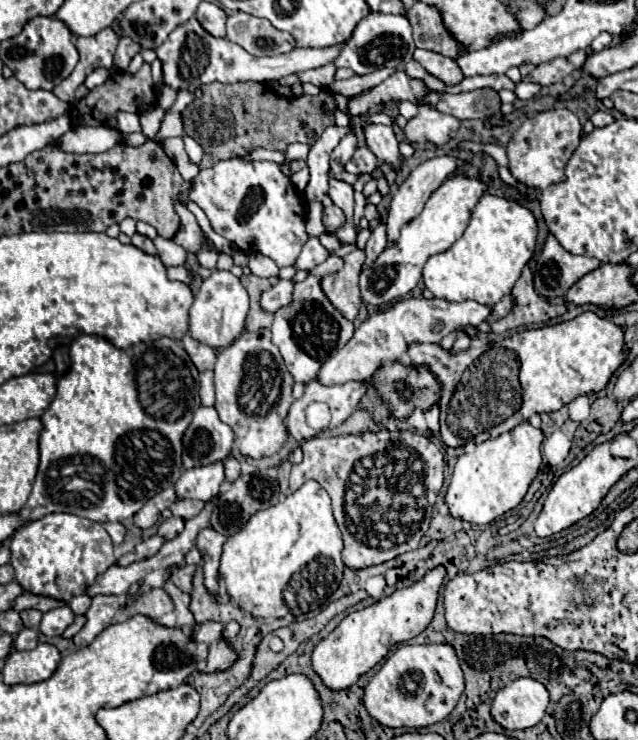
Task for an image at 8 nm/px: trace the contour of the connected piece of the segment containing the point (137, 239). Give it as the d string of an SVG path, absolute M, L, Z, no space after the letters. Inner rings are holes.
M135 233L135 235L131 237L131 245L135 245L135 247L137 247L137 249L141 249L141 251L145 251L147 255L157 255L157 251L155 251L155 247L153 247L151 239L147 239L147 237L139 235L139 233Z

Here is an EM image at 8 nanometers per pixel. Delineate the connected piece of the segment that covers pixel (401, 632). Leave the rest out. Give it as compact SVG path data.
M435 567L411 587L397 589L393 595L379 599L375 605L349 613L325 639L315 645L311 653L313 671L321 677L323 685L331 691L351 687L363 673L373 669L393 645L417 637L433 619L443 579L445 569Z

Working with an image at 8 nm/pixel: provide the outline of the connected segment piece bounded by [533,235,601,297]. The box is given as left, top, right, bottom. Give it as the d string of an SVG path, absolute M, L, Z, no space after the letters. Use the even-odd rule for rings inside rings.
M547 235L547 241L535 263L535 291L539 291L543 297L563 297L575 281L599 265L599 259L573 255L565 251L553 235Z

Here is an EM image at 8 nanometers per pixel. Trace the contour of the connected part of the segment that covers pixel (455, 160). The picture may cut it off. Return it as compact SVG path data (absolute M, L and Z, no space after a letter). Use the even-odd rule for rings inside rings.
M441 155L441 157L433 157L425 163L421 163L417 169L411 171L411 175L403 181L403 185L399 187L399 191L395 193L391 205L389 205L389 217L387 217L387 239L389 239L389 245L393 245L399 237L399 229L411 221L413 217L417 217L423 209L423 205L427 203L427 199L431 197L433 191L437 191L437 187L447 179L451 177L461 165L465 165L465 161L461 157L449 157L449 155Z

